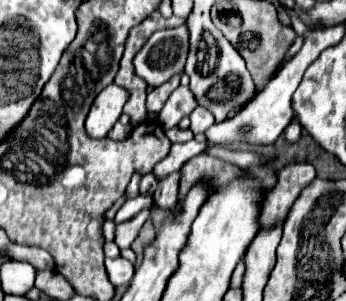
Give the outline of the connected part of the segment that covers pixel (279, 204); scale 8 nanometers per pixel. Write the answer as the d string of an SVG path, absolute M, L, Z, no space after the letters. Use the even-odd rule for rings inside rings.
M307 162L289 164L277 172L277 184L269 192L269 198L263 202L261 228L265 224L273 224L273 220L285 220L293 200L297 200L299 192L311 184L315 178L315 168Z

